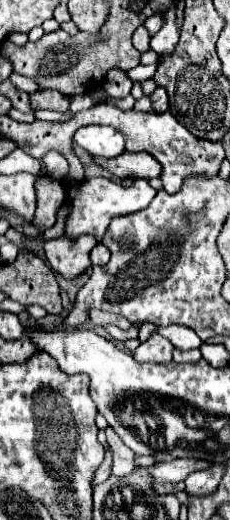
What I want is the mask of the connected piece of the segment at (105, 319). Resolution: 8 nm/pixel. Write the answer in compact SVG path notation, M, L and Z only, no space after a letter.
M91 311L91 321L93 325L99 325L99 327L105 327L105 325L117 325L119 329L129 329L131 323L115 313L105 313L105 311Z

